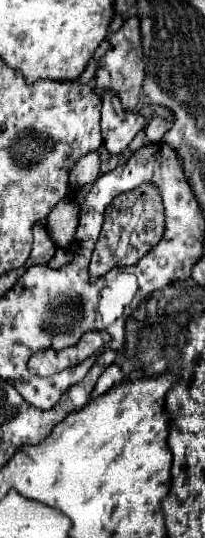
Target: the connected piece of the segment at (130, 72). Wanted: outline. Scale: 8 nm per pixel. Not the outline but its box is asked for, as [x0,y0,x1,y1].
[95,17,143,111]

